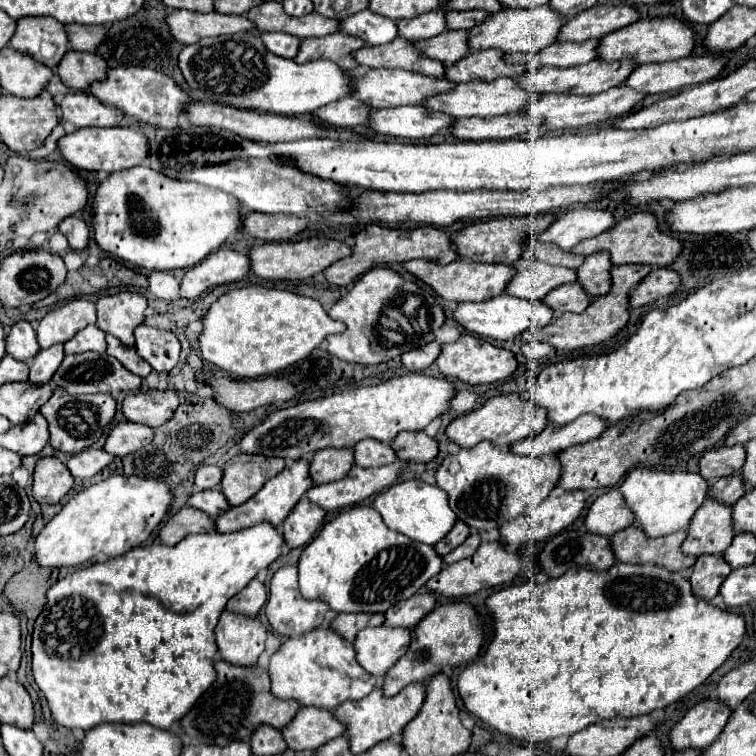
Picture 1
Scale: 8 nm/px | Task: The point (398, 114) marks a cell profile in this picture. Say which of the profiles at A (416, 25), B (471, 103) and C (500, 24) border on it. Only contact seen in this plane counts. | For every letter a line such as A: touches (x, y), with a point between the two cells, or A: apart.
A: apart
B: touches (437, 111)
C: apart

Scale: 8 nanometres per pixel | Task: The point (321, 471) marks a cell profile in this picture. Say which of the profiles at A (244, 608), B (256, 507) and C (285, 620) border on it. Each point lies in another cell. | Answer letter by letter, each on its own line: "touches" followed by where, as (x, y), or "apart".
A: apart
B: touches (309, 474)
C: apart

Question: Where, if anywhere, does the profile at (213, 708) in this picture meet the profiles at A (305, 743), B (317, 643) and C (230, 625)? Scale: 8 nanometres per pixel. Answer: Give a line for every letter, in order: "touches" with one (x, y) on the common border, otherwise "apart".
A: touches (292, 718)
B: touches (275, 696)
C: touches (236, 664)

